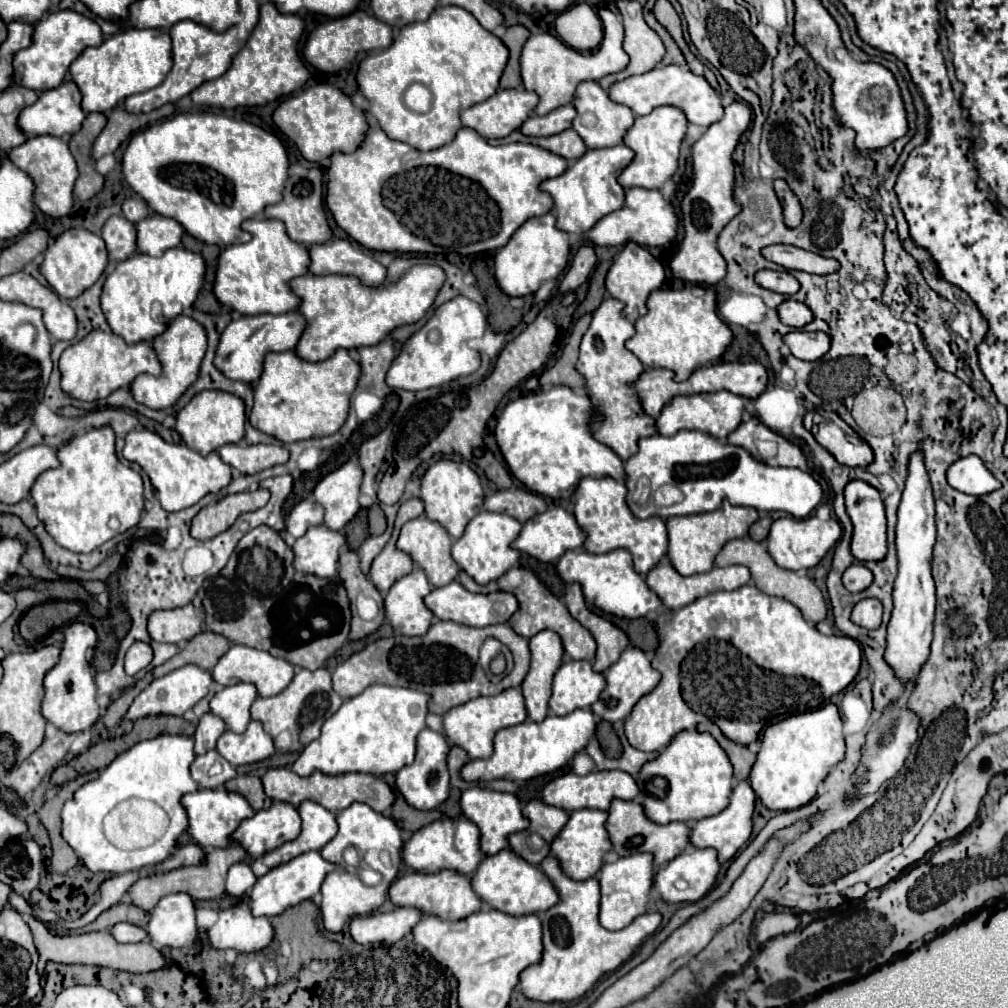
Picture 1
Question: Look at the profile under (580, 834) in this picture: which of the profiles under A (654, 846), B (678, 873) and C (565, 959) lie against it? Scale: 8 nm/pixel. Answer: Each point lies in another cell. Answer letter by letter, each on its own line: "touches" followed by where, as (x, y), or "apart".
A: touches (607, 832)
B: apart
C: touches (565, 873)

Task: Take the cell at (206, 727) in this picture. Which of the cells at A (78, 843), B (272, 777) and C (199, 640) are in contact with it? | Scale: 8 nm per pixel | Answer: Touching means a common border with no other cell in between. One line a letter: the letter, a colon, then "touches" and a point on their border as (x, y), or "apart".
A: touches (193, 745)
B: apart
C: apart

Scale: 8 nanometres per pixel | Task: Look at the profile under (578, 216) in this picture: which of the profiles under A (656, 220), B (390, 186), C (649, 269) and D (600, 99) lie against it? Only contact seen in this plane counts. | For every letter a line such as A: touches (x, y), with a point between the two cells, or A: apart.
A: touches (606, 213)
B: touches (549, 178)
C: apart
D: touches (604, 147)

